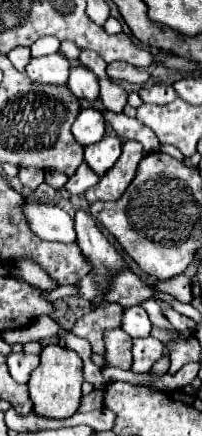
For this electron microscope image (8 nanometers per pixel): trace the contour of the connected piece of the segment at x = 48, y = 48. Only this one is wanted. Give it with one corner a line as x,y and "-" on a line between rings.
45,35
41,39
37,39
33,45
31,45
31,55
39,57
39,55
51,55
59,51
59,39
57,37
51,37
51,35

